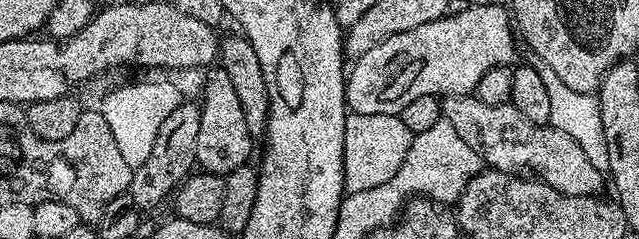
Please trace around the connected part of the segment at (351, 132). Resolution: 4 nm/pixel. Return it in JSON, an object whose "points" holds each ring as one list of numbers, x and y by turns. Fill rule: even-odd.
{"points":[[349,112,345,117,343,134,343,174,346,193,369,190,392,178,399,166,403,166,407,152,413,144,414,135,411,130,407,130,407,126,403,126,400,115]]}

